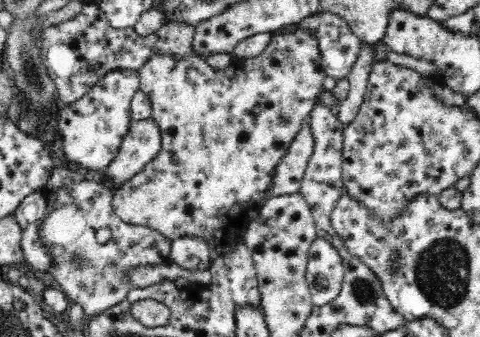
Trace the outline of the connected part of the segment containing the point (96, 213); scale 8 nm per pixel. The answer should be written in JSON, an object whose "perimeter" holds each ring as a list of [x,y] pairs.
{"perimeter":[[[52,165],[46,183],[40,186],[47,212],[40,220],[37,235],[51,257],[50,275],[60,285],[66,297],[83,307],[86,314],[97,314],[109,307],[119,304],[134,290],[134,282],[130,282],[130,273],[138,267],[156,267],[156,265],[172,264],[172,241],[152,226],[134,225],[124,222],[114,213],[113,192],[102,182],[90,181],[84,172],[64,169],[64,165]]]}

